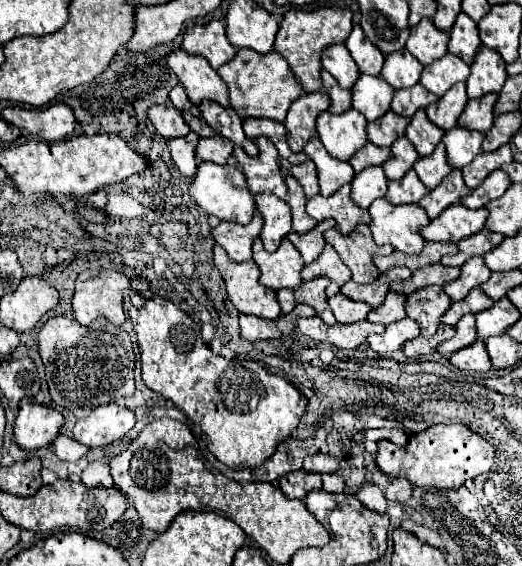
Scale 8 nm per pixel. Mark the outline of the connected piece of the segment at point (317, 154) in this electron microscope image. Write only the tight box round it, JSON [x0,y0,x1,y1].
[303,137,355,195]

